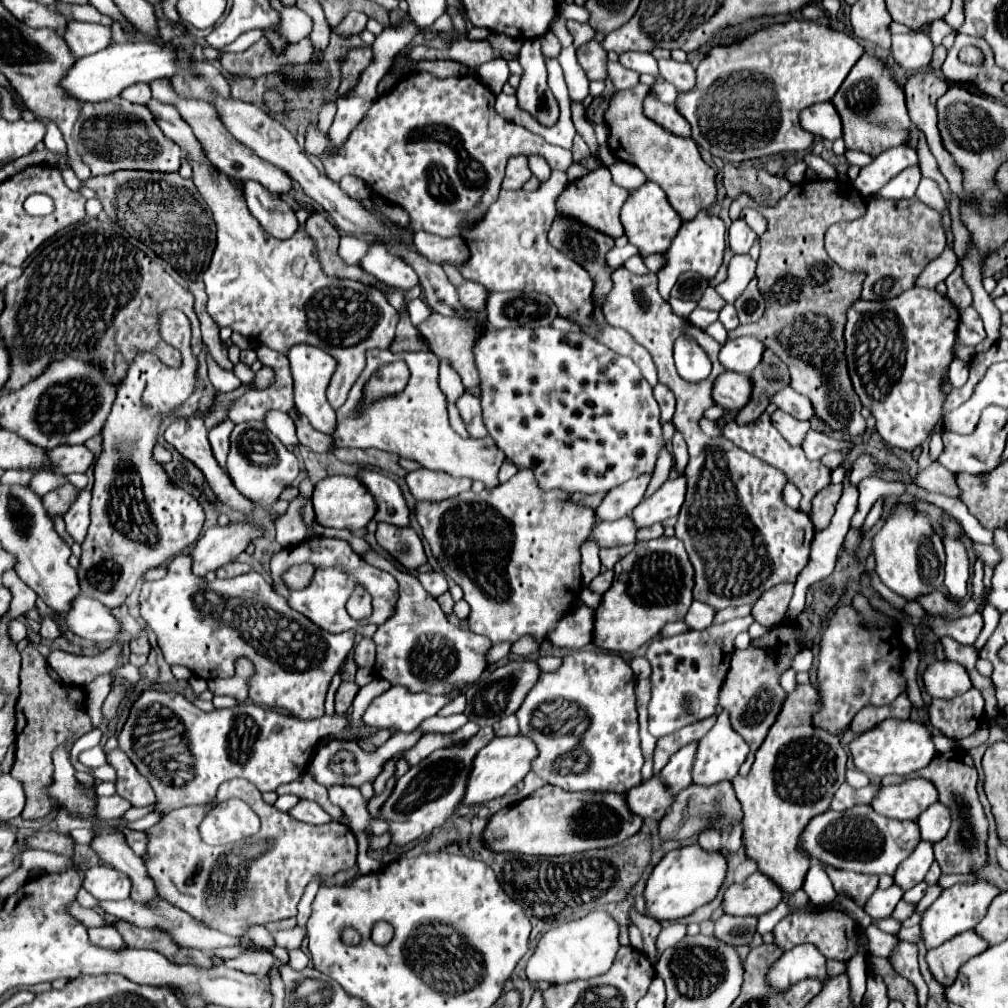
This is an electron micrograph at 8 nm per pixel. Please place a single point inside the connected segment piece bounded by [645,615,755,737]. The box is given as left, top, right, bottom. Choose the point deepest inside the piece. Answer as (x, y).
(688, 670)

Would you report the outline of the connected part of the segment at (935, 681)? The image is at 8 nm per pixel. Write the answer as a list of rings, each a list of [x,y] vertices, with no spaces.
[[[937,661],[929,665],[923,675],[923,681],[927,693],[939,699],[953,699],[973,687],[967,669],[953,661]]]

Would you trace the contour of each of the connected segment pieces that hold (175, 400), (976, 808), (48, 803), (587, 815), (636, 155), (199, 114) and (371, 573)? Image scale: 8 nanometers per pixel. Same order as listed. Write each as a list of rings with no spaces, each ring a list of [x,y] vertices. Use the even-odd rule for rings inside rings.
[[[149,351],[137,353],[137,357],[129,365],[125,379],[119,385],[117,399],[103,427],[103,433],[101,433],[103,451],[93,465],[95,483],[91,491],[93,493],[91,525],[81,545],[83,553],[81,553],[81,565],[77,569],[77,577],[79,577],[81,593],[91,599],[101,601],[107,609],[121,607],[125,599],[129,597],[129,593],[133,591],[137,579],[147,569],[165,565],[171,557],[191,547],[201,533],[201,527],[205,521],[201,505],[187,491],[173,485],[167,473],[163,471],[163,467],[153,459],[153,447],[157,445],[157,435],[163,423],[163,415],[175,411],[191,397],[191,393],[195,391],[199,383],[197,369],[199,369],[199,359],[183,361],[179,367],[171,369],[163,365],[157,355]]]
[[[957,749],[939,755],[933,765],[913,773],[911,777],[925,777],[933,781],[939,791],[939,801],[951,809],[951,829],[945,839],[935,843],[935,859],[943,873],[971,873],[987,863],[987,819],[977,797],[977,769],[969,753]]]
[[[35,647],[23,649],[21,661],[21,697],[17,701],[17,725],[15,725],[15,765],[11,775],[25,785],[27,805],[21,813],[23,819],[43,819],[51,811],[59,809],[55,801],[47,795],[47,787],[51,785],[53,767],[51,753],[55,747],[69,743],[69,739],[79,739],[81,735],[93,729],[91,717],[87,713],[85,687],[57,683],[47,671],[47,657],[43,657]]]
[[[543,785],[517,805],[495,813],[483,833],[483,839],[493,851],[523,855],[571,855],[617,845],[633,837],[643,823],[643,817],[629,811],[625,793],[571,793],[553,785]]]
[[[639,83],[633,89],[617,91],[605,119],[609,123],[609,149],[615,157],[623,159],[625,163],[635,163],[647,181],[657,183],[671,207],[687,221],[693,219],[701,209],[713,209],[717,203],[717,187],[715,187],[715,169],[711,169],[699,155],[697,145],[693,139],[673,137],[673,133],[665,133],[653,121],[643,115],[643,99],[649,93],[649,87]]]
[[[169,79],[165,81],[153,81],[151,83],[151,91],[153,91],[153,97],[159,99],[159,101],[165,101],[165,103],[171,103],[177,107],[177,111],[185,117],[185,121],[191,125],[195,137],[201,141],[203,149],[207,151],[207,157],[213,165],[217,165],[217,169],[223,169],[223,173],[229,173],[229,177],[235,177],[235,179],[253,179],[253,181],[259,181],[261,185],[265,185],[271,193],[279,193],[279,195],[287,195],[291,189],[293,189],[293,181],[291,177],[269,165],[267,161],[263,161],[261,157],[257,157],[249,147],[245,147],[241,141],[237,141],[227,129],[225,125],[221,123],[219,119],[219,113],[207,105],[207,103],[201,103],[201,101],[193,101],[193,99],[181,99],[173,93],[173,87],[169,85]]]
[[[309,537],[305,541],[301,541],[295,547],[287,547],[277,551],[271,557],[271,577],[273,577],[273,589],[287,599],[289,607],[293,607],[295,611],[303,613],[307,619],[311,619],[317,627],[329,631],[329,633],[343,633],[353,629],[355,625],[367,625],[367,623],[375,623],[381,625],[387,621],[389,613],[393,613],[393,601],[397,601],[397,581],[385,573],[379,571],[371,565],[367,565],[353,549],[347,541],[343,539],[329,539],[329,537]],[[299,563],[313,563],[317,567],[317,573],[311,581],[311,585],[303,591],[289,591],[285,587],[285,583],[281,581],[281,575],[285,573],[285,569],[289,569],[291,565],[299,565]],[[361,583],[369,595],[373,597],[373,615],[369,619],[363,621],[355,621],[349,617],[345,603],[349,599],[349,595],[353,593],[353,587]]]

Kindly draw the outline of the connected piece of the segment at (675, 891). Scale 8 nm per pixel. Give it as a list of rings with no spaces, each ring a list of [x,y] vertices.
[[[699,843],[669,851],[651,871],[645,887],[645,901],[649,917],[661,919],[683,919],[697,907],[713,901],[721,889],[727,873],[727,861],[721,853],[705,851]]]

